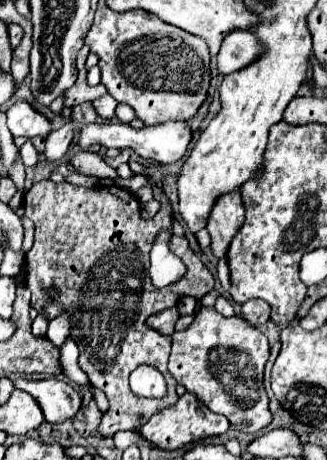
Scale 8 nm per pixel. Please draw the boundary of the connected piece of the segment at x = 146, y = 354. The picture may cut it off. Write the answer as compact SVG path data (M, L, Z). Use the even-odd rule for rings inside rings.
M45 179L45 181L33 183L33 187L25 193L23 203L25 203L25 215L35 223L35 243L33 243L31 251L27 253L27 287L31 289L31 305L37 311L45 311L49 315L49 319L53 319L63 309L69 311L71 337L77 341L77 345L81 349L79 365L87 373L91 385L99 387L109 399L109 409L103 413L101 423L97 427L99 435L113 437L117 431L131 431L131 429L137 429L139 425L145 425L153 413L159 413L159 411L175 405L179 399L179 395L175 391L177 381L167 371L167 361L169 361L169 353L171 353L171 337L165 337L155 329L149 329L145 325L145 319L151 313L157 313L157 311L163 311L163 309L175 305L183 295L203 297L205 293L209 293L215 285L211 271L191 251L185 237L183 239L173 237L171 251L177 257L181 257L181 261L187 267L187 273L177 283L157 289L151 283L151 277L147 273L149 249L155 239L155 233L165 227L163 223L171 223L171 215L167 209L161 209L153 219L143 219L139 215L139 199L131 191L121 189L117 185L85 189L85 187L65 183L65 181L55 183L51 179ZM49 291L57 291L57 297L51 297ZM143 363L155 365L167 379L169 395L163 397L161 401L135 397L129 389L129 373Z

